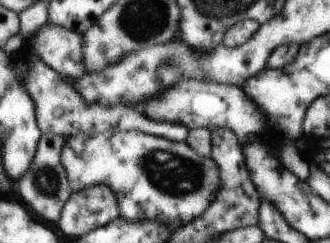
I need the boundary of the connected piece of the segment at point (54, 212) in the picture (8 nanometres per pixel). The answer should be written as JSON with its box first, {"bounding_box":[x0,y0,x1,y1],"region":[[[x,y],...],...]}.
{"bounding_box":[19,134,75,225],"region":[[[44,134],[38,154],[35,156],[34,166],[19,181],[19,190],[21,190],[19,200],[25,200],[31,206],[31,211],[45,224],[54,222],[57,225],[62,220],[66,205],[75,194],[66,165],[62,160],[64,149],[68,146],[69,140],[67,135]]]}

